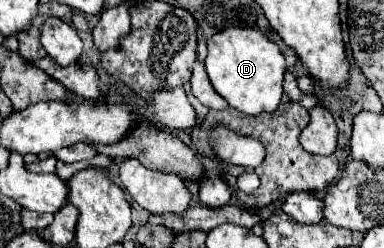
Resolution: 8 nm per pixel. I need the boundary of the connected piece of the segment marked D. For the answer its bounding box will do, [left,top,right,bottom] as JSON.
[206,27,288,115]

